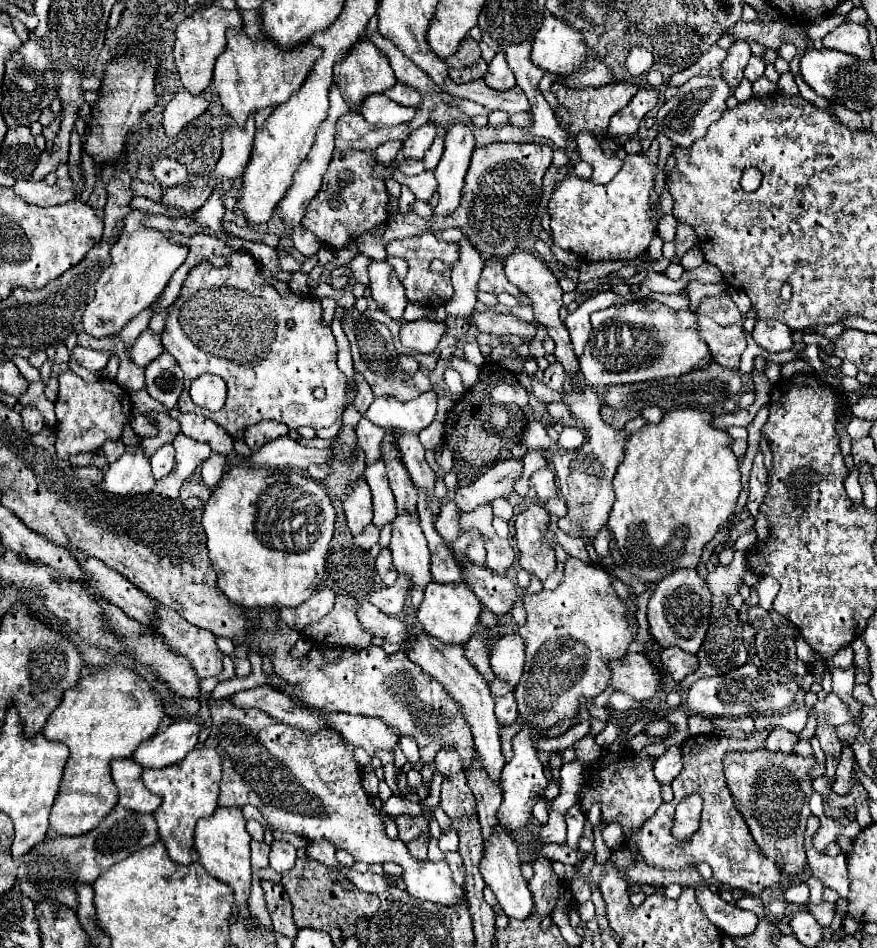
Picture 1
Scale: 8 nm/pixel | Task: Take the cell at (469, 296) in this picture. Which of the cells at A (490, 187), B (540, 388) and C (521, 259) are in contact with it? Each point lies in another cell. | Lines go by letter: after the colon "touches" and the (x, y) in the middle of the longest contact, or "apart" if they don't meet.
A: touches (475, 247)
B: apart
C: apart

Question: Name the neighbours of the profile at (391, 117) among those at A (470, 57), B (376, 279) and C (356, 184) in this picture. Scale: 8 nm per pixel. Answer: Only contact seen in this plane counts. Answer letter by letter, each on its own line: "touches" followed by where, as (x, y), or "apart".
A: apart
B: apart
C: apart

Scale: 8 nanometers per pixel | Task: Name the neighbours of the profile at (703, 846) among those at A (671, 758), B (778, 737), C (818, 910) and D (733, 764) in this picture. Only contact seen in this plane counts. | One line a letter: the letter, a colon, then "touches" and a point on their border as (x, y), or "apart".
A: touches (681, 765)
B: touches (766, 739)
C: apart
D: touches (740, 812)

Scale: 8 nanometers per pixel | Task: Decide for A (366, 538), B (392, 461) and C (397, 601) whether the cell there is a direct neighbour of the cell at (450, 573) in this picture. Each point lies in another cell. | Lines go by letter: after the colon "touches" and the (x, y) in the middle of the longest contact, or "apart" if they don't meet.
A: apart
B: touches (417, 501)
C: apart

